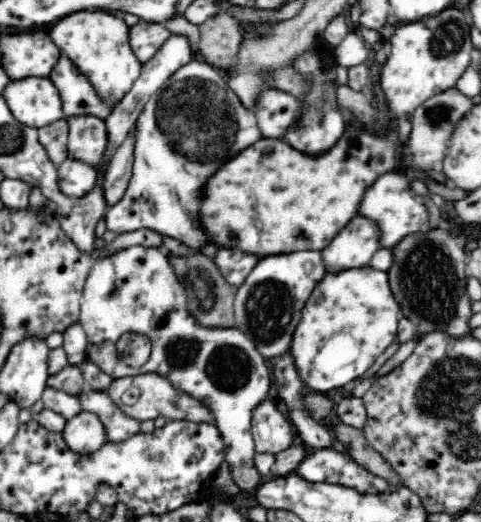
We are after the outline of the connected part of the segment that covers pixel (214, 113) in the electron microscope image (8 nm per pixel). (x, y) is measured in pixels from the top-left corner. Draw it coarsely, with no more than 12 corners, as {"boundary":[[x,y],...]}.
{"boundary":[[196,56],[137,119],[106,229],[198,251],[201,191],[263,137]]}

